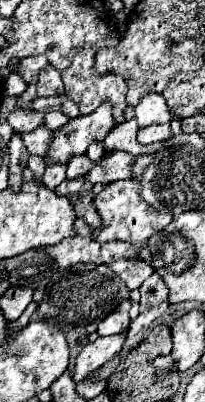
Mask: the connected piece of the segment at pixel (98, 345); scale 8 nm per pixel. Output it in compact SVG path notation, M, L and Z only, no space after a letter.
M117 334L117 336L97 338L95 342L85 344L71 370L73 382L81 382L83 378L91 376L93 370L97 370L103 362L113 358L113 354L117 354L117 350L121 350L123 340L125 340L125 334Z

